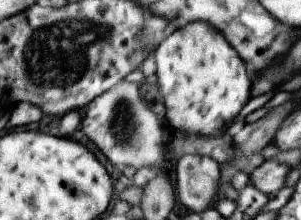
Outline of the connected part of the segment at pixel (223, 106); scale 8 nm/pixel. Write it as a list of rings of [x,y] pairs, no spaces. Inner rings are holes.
[[[196,21],[176,29],[154,49],[152,56],[157,79],[154,95],[163,102],[172,133],[226,133],[232,138],[243,128],[244,121],[236,121],[224,129],[249,100],[251,82],[244,62],[214,27]]]

